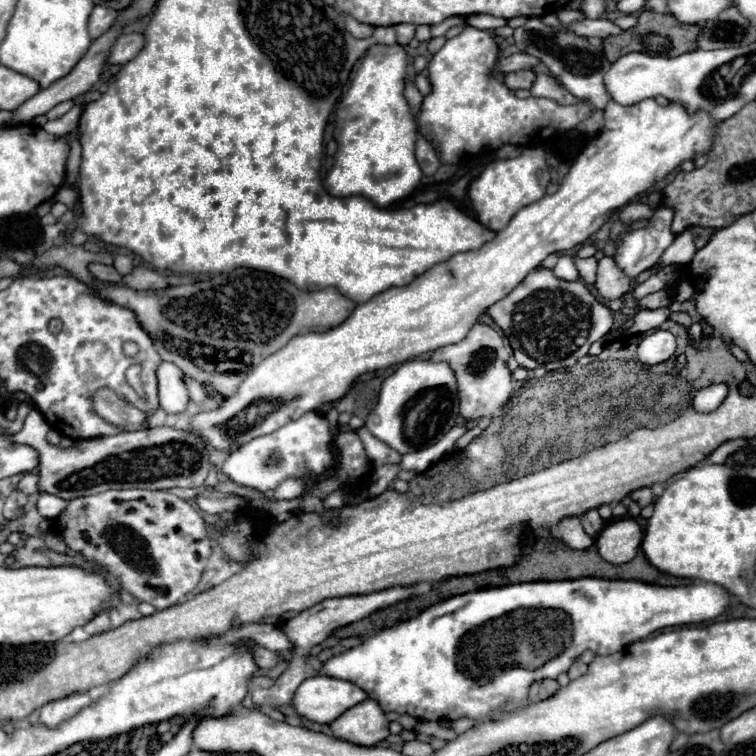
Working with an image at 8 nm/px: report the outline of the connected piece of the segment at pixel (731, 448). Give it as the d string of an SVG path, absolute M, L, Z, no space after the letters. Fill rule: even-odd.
M730 440L730 442L724 442L724 444L720 444L704 462L708 462L708 464L722 464L722 462L726 462L726 458L728 458L730 454L742 450L744 444L746 444L744 440Z

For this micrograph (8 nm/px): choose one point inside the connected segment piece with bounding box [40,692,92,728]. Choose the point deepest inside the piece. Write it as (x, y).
(55, 713)

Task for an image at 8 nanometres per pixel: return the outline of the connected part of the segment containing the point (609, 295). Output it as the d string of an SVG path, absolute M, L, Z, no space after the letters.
M604 256L602 260L598 260L598 274L596 274L594 286L602 298L612 300L612 298L620 298L628 292L630 278L616 266L614 258Z

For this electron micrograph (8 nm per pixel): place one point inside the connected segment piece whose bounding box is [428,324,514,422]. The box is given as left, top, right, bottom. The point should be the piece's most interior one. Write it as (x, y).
(484, 382)

